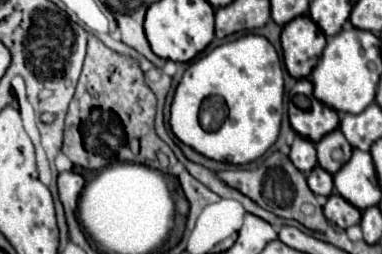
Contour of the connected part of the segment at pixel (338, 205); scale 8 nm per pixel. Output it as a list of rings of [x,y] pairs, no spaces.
[[[337,193],[329,195],[329,199],[327,199],[325,207],[323,207],[323,213],[331,223],[335,223],[341,229],[347,229],[347,227],[361,221],[361,211],[355,205],[351,205],[349,201],[345,201]]]

